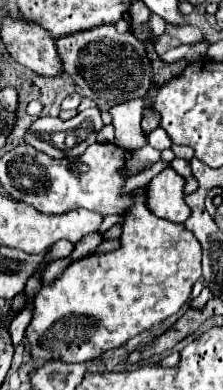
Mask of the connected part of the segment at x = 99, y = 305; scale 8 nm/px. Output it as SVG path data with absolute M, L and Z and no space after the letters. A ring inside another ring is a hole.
M144 189L134 191L134 205L124 215L122 223L122 247L118 251L106 255L86 255L80 261L74 261L58 281L50 287L42 287L34 297L34 315L26 329L26 341L30 349L30 357L34 361L70 361L84 363L100 357L102 353L120 347L134 335L148 331L154 323L162 323L170 315L178 313L180 307L188 301L192 285L202 275L202 247L198 239L182 229L182 225L174 225L166 219L154 217L150 209L144 205ZM84 319L88 319L90 329L84 333Z

